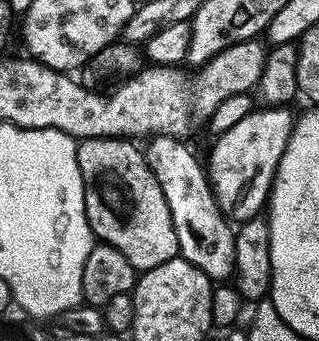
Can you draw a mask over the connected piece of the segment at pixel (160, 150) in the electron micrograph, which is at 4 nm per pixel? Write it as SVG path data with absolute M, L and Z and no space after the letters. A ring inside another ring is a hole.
M171 135L154 136L148 143L147 164L153 177L157 177L157 185L161 185L161 193L165 193L169 217L173 217L173 229L177 229L179 255L213 281L230 280L235 273L235 231L217 205L204 160L198 159L184 140Z

